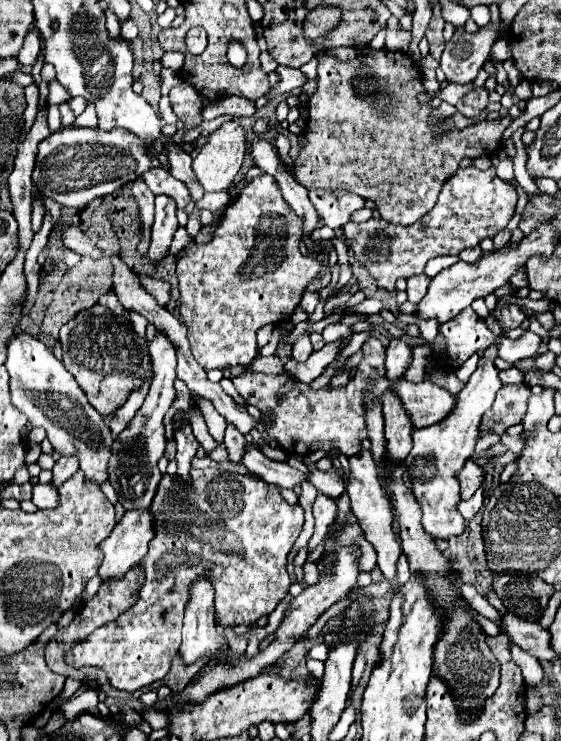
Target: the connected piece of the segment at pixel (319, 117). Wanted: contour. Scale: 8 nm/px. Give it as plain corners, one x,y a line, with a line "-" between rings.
371,47
361,49
363,55
355,61
335,61
325,51
319,51
317,69
317,91
309,99
309,119
305,125
305,145
295,161
295,179
307,189
329,189
329,191
351,191
363,199
377,203
381,217
393,225
413,225
427,211
433,209
437,195
447,179
459,169
461,159
493,155
501,149
503,131
511,125
511,117
501,117
495,121
481,121
477,125
465,127
463,131
449,131
433,139
433,133
443,121
427,125
427,117
433,107
417,101
417,93
423,91
421,75
417,65
401,51
371,51

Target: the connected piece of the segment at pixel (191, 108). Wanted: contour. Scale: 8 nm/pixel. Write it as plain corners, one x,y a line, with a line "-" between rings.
181,83
177,87
173,87
169,91
169,99
171,99
171,105
173,105
173,111
175,115
185,123
185,125
193,125
197,127
203,117
201,117
201,111
203,111
203,99
201,95
187,83

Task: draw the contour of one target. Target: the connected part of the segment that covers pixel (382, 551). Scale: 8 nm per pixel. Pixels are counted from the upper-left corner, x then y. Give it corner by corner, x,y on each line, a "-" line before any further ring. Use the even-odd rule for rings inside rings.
371,455
349,457
349,467
351,467
351,483
347,485
347,495
351,499
351,511
363,529
363,537
377,551
377,567
381,569
385,579
395,587
397,585
397,561
399,561
403,549
401,549
399,535
393,531
393,511
391,511
387,493
379,485
377,467
375,467

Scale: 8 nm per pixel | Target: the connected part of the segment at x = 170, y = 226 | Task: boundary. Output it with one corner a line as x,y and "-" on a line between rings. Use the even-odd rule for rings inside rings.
159,195
155,197
155,223
153,223
153,237
151,237
151,247
147,253
147,261
157,265
161,263
161,259
167,255
173,233
177,231
179,223
175,217
175,201
167,195

